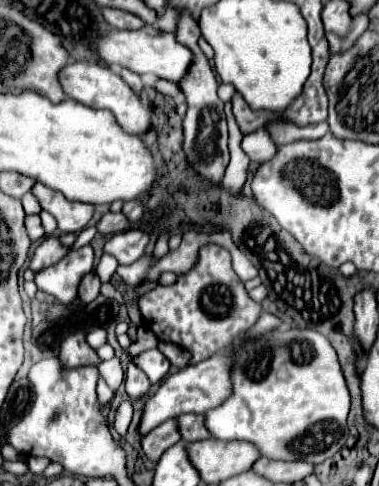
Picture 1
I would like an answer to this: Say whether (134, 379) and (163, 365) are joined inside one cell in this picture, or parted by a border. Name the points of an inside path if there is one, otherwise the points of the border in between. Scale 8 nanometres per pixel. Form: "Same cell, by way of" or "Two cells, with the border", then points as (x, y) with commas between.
Two cells, with the border (131, 362), (136, 368), (141, 369), (145, 373), (154, 388)

